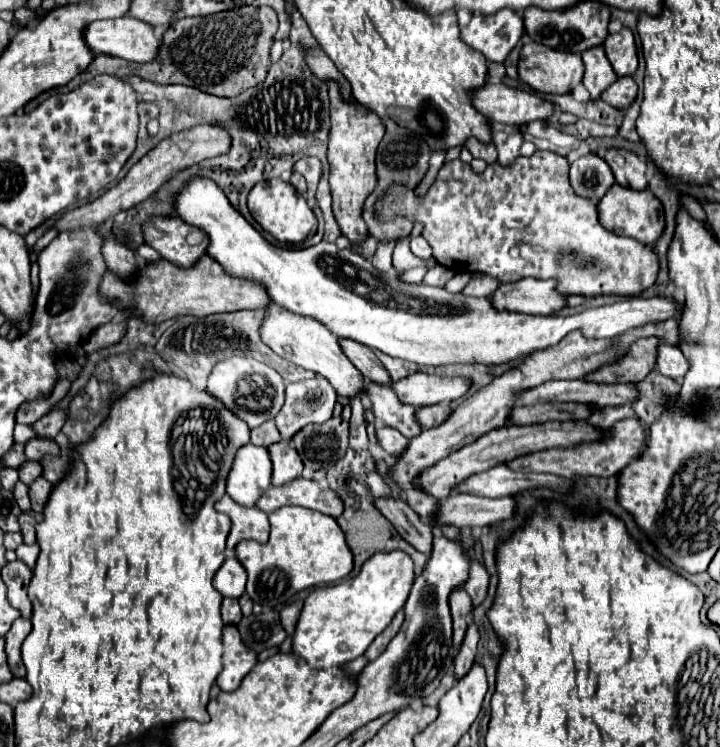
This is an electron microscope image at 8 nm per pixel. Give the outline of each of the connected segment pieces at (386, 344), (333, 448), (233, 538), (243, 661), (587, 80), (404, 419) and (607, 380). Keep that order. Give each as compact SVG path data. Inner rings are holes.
M193 176L187 180L187 184L181 188L181 192L175 198L175 212L181 220L185 220L191 226L201 228L209 236L207 254L217 260L227 274L257 280L265 286L267 294L273 302L279 306L311 316L319 320L329 332L333 332L339 338L351 338L355 342L361 342L369 348L377 348L389 356L397 356L415 364L425 366L441 366L441 364L467 364L467 362L481 362L481 364L503 364L517 356L529 356L533 350L543 350L549 346L555 346L561 338L565 338L573 330L583 330L583 336L587 338L613 338L619 332L641 326L647 322L661 322L667 318L681 318L685 312L685 304L675 298L631 298L631 302L617 302L611 306L591 308L581 314L573 316L527 316L519 312L507 312L507 310L495 310L489 302L489 298L469 298L463 294L451 294L445 288L433 288L425 284L407 284L397 280L397 274L391 272L379 272L375 266L359 256L357 252L349 248L339 248L331 242L319 242L317 246L309 248L279 248L267 242L227 200L223 190L205 176ZM227 210L227 222L223 222L223 212Z
M331 418L325 424L307 424L291 438L307 472L335 464L347 450L347 440L349 424L341 418Z
M227 494L215 504L217 512L223 512L231 518L231 534L227 538L227 548L235 550L235 546L241 540L255 540L259 544L265 544L269 540L269 520L267 514L259 508L245 508L239 506L235 500L231 500Z
M225 626L223 628L223 670L217 676L217 684L221 690L231 692L239 686L241 678L257 664L257 654L251 654L251 650L241 642L237 626Z
M603 46L583 52L581 58L585 62L583 84L589 90L591 100L599 100L599 96L609 88L609 84L613 84L617 80L617 74L615 74L613 66L609 64Z
M365 380L365 394L371 400L373 414L377 420L391 428L397 428L405 438L413 438L421 432L419 424L413 418L415 410L407 404L401 404L389 386Z
M655 338L639 340L629 348L629 352L621 360L613 364L605 364L595 372L589 372L585 380L595 384L611 384L611 386L635 384L655 368L655 346L657 346Z

